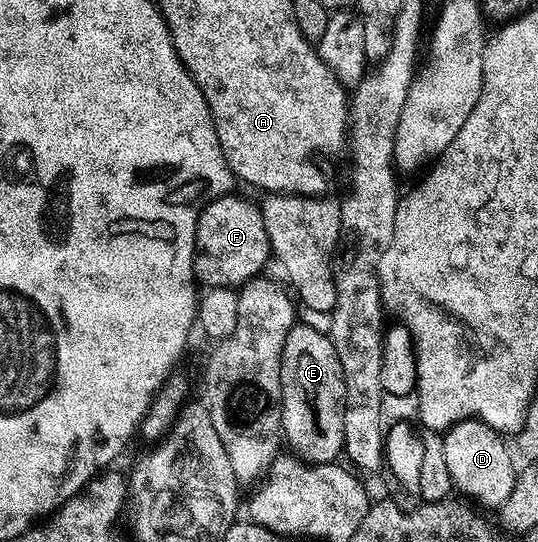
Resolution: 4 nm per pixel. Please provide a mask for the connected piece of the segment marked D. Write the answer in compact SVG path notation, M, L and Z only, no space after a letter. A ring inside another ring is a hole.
M469 418L465 421L454 422L442 436L444 443L444 458L447 464L448 474L451 475L454 488L462 496L473 500L476 504L483 504L493 509L500 508L511 493L516 481L516 468L513 469L513 463L506 445L503 443L504 438L492 426L477 418Z

